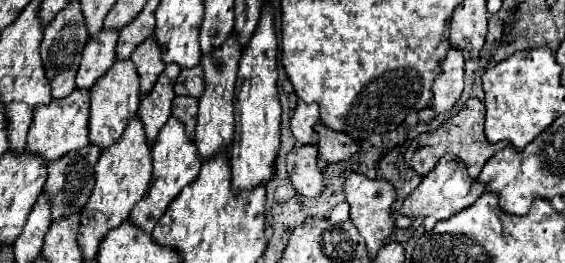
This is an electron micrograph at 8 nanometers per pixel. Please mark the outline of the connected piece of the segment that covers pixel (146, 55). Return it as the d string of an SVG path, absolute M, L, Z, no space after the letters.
M148 36L134 52L132 52L132 62L138 68L140 76L140 92L146 94L154 86L156 78L160 72L166 68L166 62L162 60L162 48L158 48L156 36Z

